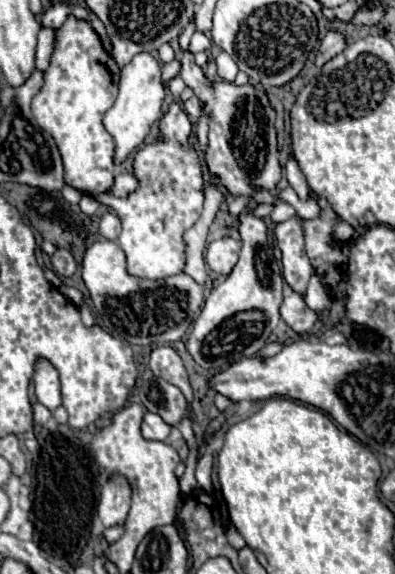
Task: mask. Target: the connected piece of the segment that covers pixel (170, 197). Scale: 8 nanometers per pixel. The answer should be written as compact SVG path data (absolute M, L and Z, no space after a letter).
M170 104L160 120L162 138L158 144L146 144L134 156L134 176L138 178L140 188L126 198L114 198L109 193L93 196L99 203L114 208L122 222L118 244L126 254L130 276L160 280L174 276L184 268L182 232L198 220L204 202L200 156L192 146L186 146L190 134L192 126L186 112L178 104Z

